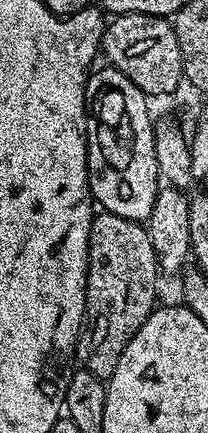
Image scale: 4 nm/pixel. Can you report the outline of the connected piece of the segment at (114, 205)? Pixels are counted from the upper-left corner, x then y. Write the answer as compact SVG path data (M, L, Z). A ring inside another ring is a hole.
M103 65L87 76L87 176L91 198L103 211L134 223L151 218L153 201L161 186L157 169L157 149L153 149L155 125L147 108L149 96L125 73Z

